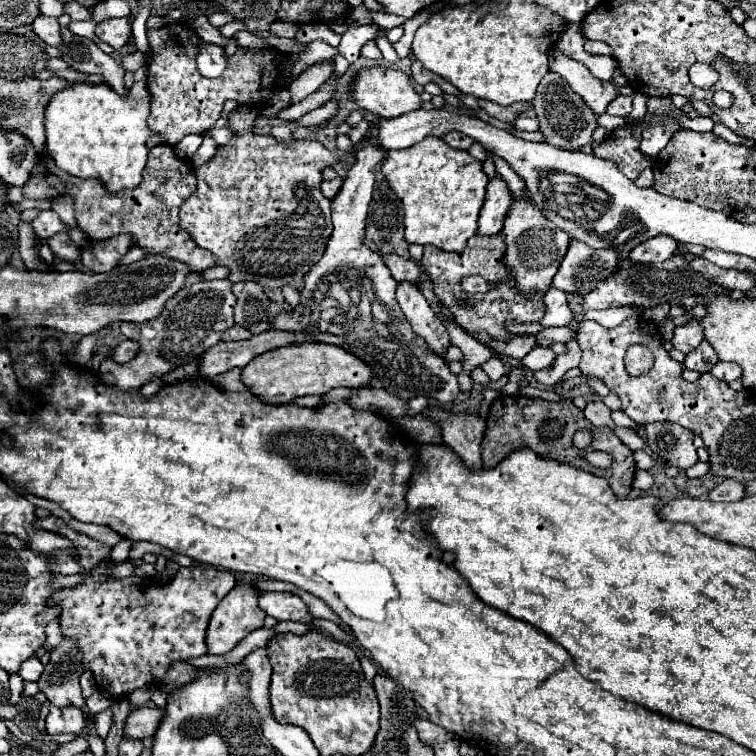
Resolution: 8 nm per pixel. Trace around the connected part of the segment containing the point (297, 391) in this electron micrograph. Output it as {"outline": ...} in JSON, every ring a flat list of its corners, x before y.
{"outline":[[305,343,273,349,265,355,259,355,257,359,251,359,251,363,241,369,241,381,247,387,247,391,257,395,257,399,261,399,263,403,273,405,285,405,305,395,329,393,335,387,365,387,369,385,371,377,371,367,365,367,365,363,359,357,347,353,337,345,327,343]]}

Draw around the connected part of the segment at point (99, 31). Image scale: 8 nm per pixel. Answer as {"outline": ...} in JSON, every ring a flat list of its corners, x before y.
{"outline":[[121,17,121,19,107,19,103,23,97,25,95,35,105,41,107,45,111,45,113,49,121,49,129,37,131,37,131,25,129,25,129,17]]}

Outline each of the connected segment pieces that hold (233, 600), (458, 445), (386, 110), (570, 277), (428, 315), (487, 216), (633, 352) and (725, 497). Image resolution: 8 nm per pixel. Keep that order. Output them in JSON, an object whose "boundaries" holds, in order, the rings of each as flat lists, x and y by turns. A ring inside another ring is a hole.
{"boundaries":[[[235,585,233,591,219,603,219,607,211,615,211,623,207,629,207,653,209,655,223,655,229,653,243,637,247,637,251,631,263,627,265,611,259,609,259,591,251,585]],[[429,407,423,411,443,427,443,443,449,445,457,457,469,467,469,469,481,469,481,439,485,433,485,421,481,421,477,415,453,415,439,407]],[[387,67,363,69,353,81,353,97,361,109,367,109,381,119,393,119,403,113,421,109,421,103,423,103,419,93,413,89,409,77,399,69,387,69]],[[573,241,553,277,553,287,583,297,593,291,601,279,609,279,619,267,619,261,621,257,613,249,591,249,581,241]],[[401,283,397,285,397,301,415,335,421,337,435,355,445,359,445,353,451,347,449,333,425,301,423,293,417,291,417,287,413,287,411,283]],[[497,175,487,185,487,197,481,207,477,235,485,235,485,237,497,235,503,227,503,219,505,219,505,213,509,211,509,205,511,205,511,193,505,181]],[[631,345,625,353,625,367,631,375,641,375,651,367,651,363,653,363,653,355,643,345]],[[723,479,723,483,717,485,707,497,711,501,739,501,745,497,745,487,735,479]]]}

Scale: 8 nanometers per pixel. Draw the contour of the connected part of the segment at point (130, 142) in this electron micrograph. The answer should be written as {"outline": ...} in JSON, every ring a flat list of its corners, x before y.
{"outline":[[145,79,137,81,127,97,119,97,105,83,73,85,55,93,47,105,47,151,59,169,79,179,99,179,109,193,133,189,143,179,149,153,145,147,145,139,151,135,147,117,149,91]]}

